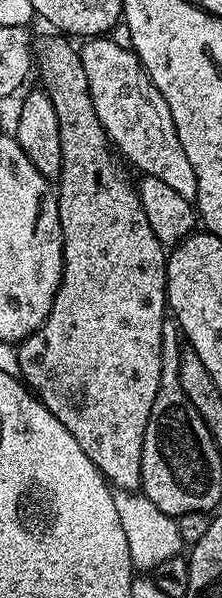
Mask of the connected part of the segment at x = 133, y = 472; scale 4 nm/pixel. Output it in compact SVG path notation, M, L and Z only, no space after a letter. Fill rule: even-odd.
M50 34L51 35L45 36L40 43L38 40L38 42L34 44L33 63L37 68L37 75L39 71L40 81L43 82L40 83L42 90L46 91L49 101L53 101L53 110L57 112L57 125L59 126L59 132L61 133L61 169L57 176L57 194L59 197L59 220L61 221L61 233L63 234L63 276L59 282L57 293L53 297L53 305L49 309L49 317L45 317L45 321L41 326L39 326L39 329L35 334L29 336L28 339L25 339L22 343L18 344L19 375L21 376L22 382L33 392L35 398L40 399L40 401L46 405L49 409L49 413L53 413L53 417L57 417L57 421L61 421L61 425L65 425L65 429L69 429L69 433L73 433L73 437L77 441L77 445L81 445L81 449L85 449L85 453L89 457L89 461L93 461L93 465L101 474L103 474L103 477L107 480L108 484L111 484L114 488L117 488L120 491L138 492L141 487L141 453L143 452L143 442L145 441L145 425L149 425L149 413L153 409L153 401L157 397L157 389L161 385L161 329L165 322L165 316L163 316L163 314L168 314L169 311L167 305L168 252L165 250L165 245L161 241L157 241L157 237L153 237L153 229L149 229L149 220L145 218L145 209L141 209L141 201L139 200L136 188L133 186L133 183L130 183L130 181L127 180L127 175L123 172L124 164L117 158L116 152L113 150L113 144L111 140L107 138L105 129L97 117L97 109L93 109L93 97L89 93L89 77L85 77L85 65L81 61L77 47L74 47L74 45L71 44L74 42L72 42L70 38L64 37L62 34Z

